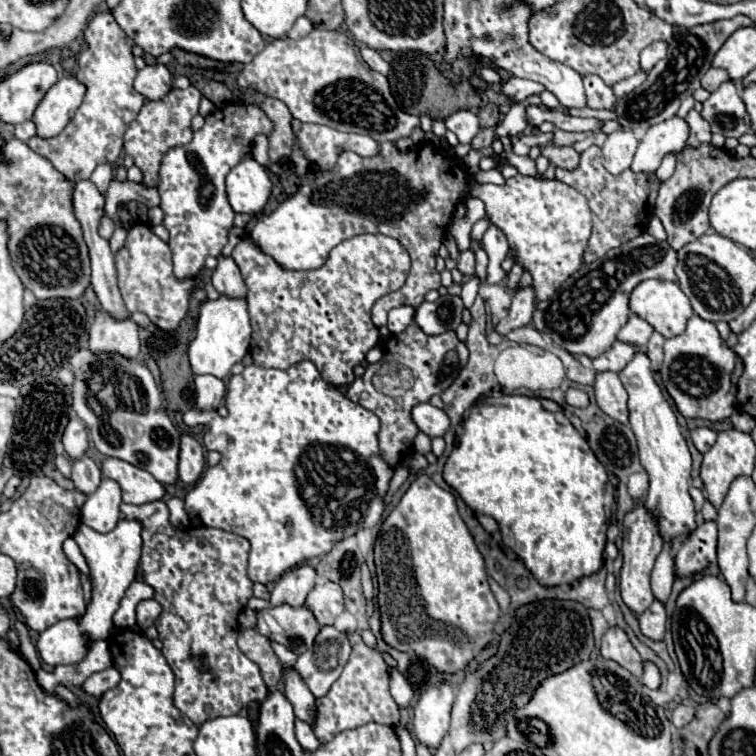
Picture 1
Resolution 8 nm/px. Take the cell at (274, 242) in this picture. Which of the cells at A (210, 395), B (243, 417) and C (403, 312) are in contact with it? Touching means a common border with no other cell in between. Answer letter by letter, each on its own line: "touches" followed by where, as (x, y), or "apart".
A: apart
B: apart
C: touches (399, 305)

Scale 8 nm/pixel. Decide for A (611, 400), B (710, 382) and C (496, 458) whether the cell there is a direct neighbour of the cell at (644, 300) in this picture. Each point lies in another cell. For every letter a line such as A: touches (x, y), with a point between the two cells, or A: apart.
A: apart
B: touches (684, 328)
C: apart

